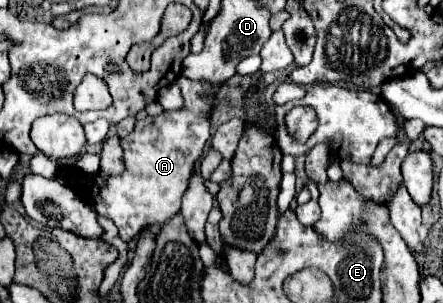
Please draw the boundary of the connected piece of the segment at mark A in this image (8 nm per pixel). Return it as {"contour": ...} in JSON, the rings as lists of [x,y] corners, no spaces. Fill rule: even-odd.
{"contour":[[[180,76],[176,84],[184,96],[184,108],[176,112],[164,112],[160,116],[148,116],[138,120],[132,134],[128,134],[120,144],[124,150],[126,168],[118,176],[102,176],[100,172],[84,174],[78,172],[78,182],[84,186],[84,178],[90,182],[88,186],[88,202],[92,208],[110,218],[120,238],[128,244],[144,226],[162,224],[180,212],[180,202],[184,190],[188,188],[188,180],[194,174],[196,162],[202,158],[204,144],[210,138],[210,112],[212,98],[208,96],[212,90],[210,82],[196,82]]]}

